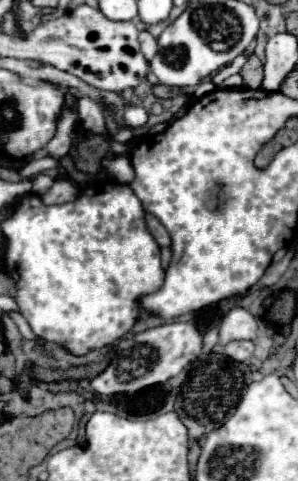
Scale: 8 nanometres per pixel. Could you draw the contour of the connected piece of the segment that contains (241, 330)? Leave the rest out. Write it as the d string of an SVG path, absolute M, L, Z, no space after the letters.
M232 308L220 324L220 344L228 344L234 340L256 340L258 322L244 308Z

